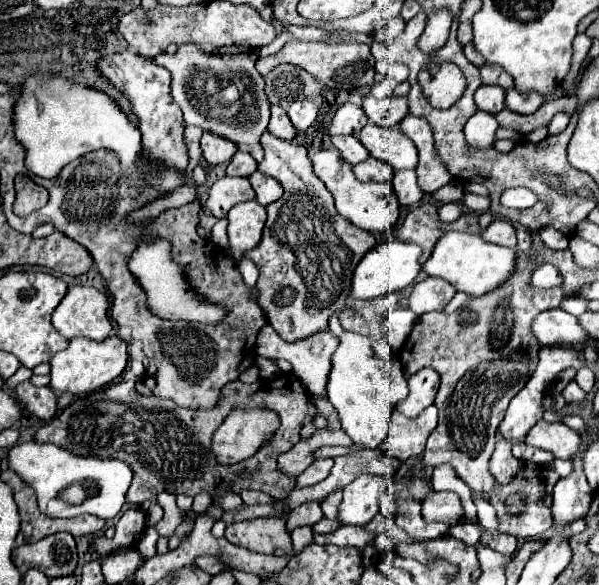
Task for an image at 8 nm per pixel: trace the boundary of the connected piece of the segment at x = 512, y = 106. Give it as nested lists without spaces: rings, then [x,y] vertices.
[[[507,90],[507,98],[505,98],[505,106],[511,112],[517,114],[533,114],[535,110],[539,110],[539,106],[543,104],[543,98],[539,98],[539,94],[531,92],[531,94],[519,94],[517,90]]]

